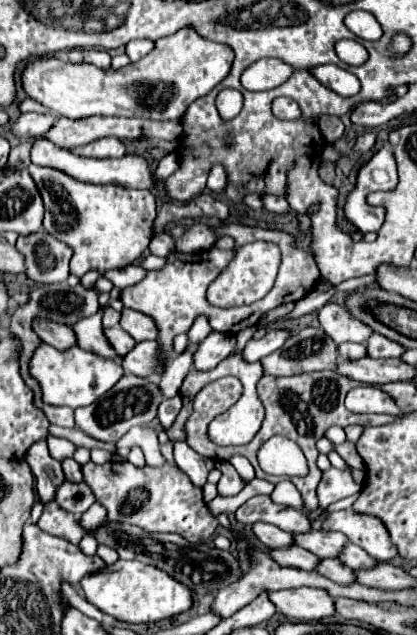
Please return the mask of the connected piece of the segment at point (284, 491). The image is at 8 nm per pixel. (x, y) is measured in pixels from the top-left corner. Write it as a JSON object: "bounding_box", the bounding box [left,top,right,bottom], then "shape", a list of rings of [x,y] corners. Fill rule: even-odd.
{"bounding_box":[270,481,304,513],"shape":[[[282,481],[282,483],[278,483],[270,497],[272,497],[272,501],[276,501],[276,503],[290,505],[290,507],[294,507],[294,509],[298,509],[298,511],[304,513],[304,509],[302,509],[302,497],[300,497],[300,493],[298,493],[298,489],[296,489],[296,485],[294,485],[292,481]]]}

